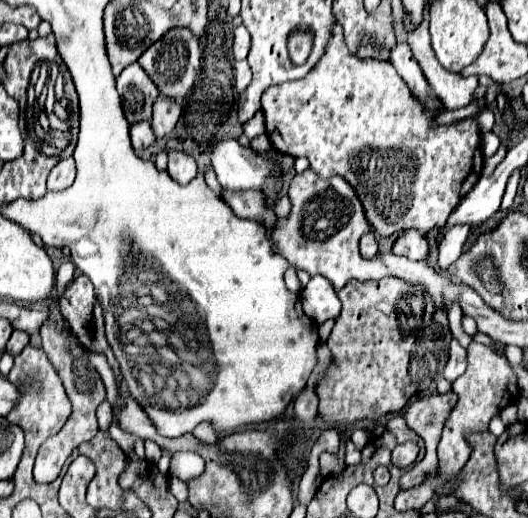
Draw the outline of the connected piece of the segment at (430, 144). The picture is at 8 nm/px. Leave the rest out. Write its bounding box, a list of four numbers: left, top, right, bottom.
[261,21,483,237]

